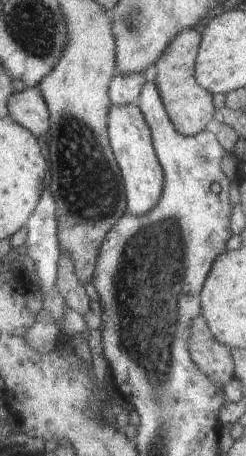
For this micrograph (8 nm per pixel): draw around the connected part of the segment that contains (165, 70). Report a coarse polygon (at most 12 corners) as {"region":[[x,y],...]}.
{"region":[[200,27],[182,31],[155,64],[167,117],[183,137],[213,119],[195,81]]}

